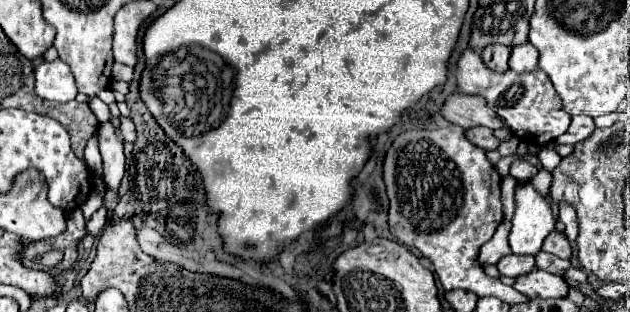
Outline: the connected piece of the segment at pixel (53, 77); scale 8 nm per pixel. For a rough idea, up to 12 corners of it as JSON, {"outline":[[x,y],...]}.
{"outline":[[61,59],[35,67],[35,91],[49,101],[77,95],[69,65]]}

